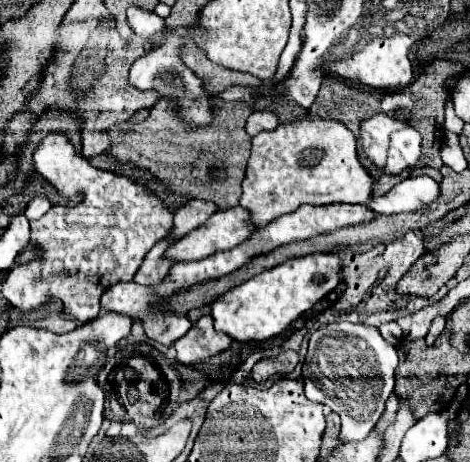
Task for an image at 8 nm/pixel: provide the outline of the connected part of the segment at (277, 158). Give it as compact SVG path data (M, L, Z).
M309 118L277 126L253 138L247 172L243 178L239 206L251 210L255 228L267 226L273 218L297 210L301 204L325 206L335 202L367 204L373 178L357 158L355 136L337 120Z

